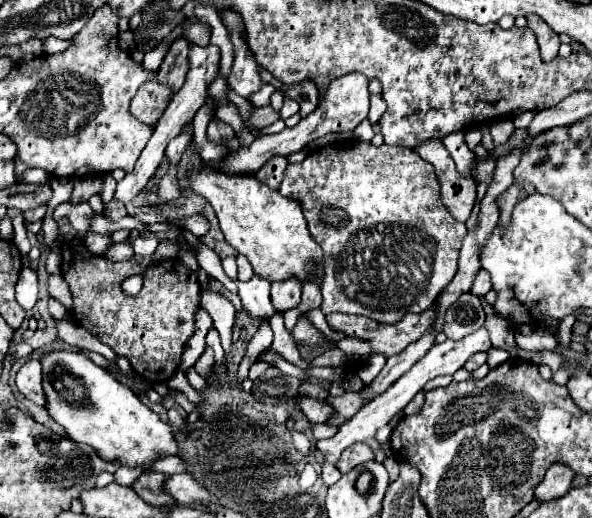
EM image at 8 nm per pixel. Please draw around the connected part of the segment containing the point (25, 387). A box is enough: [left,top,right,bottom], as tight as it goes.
[17,360,45,406]

